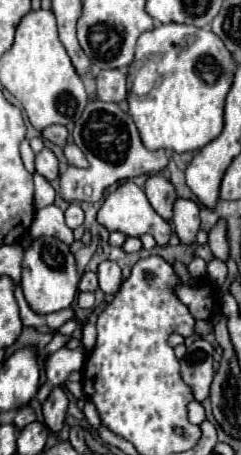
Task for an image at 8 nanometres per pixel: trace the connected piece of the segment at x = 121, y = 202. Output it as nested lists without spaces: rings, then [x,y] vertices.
[[[124,182],[120,184],[114,192],[110,192],[104,200],[104,204],[100,206],[98,210],[98,222],[108,230],[118,230],[118,232],[124,232],[126,236],[142,236],[142,234],[152,234],[156,244],[158,246],[166,246],[172,236],[172,230],[170,230],[170,224],[158,216],[154,212],[154,208],[150,206],[146,194],[142,188],[138,188],[134,182]]]

